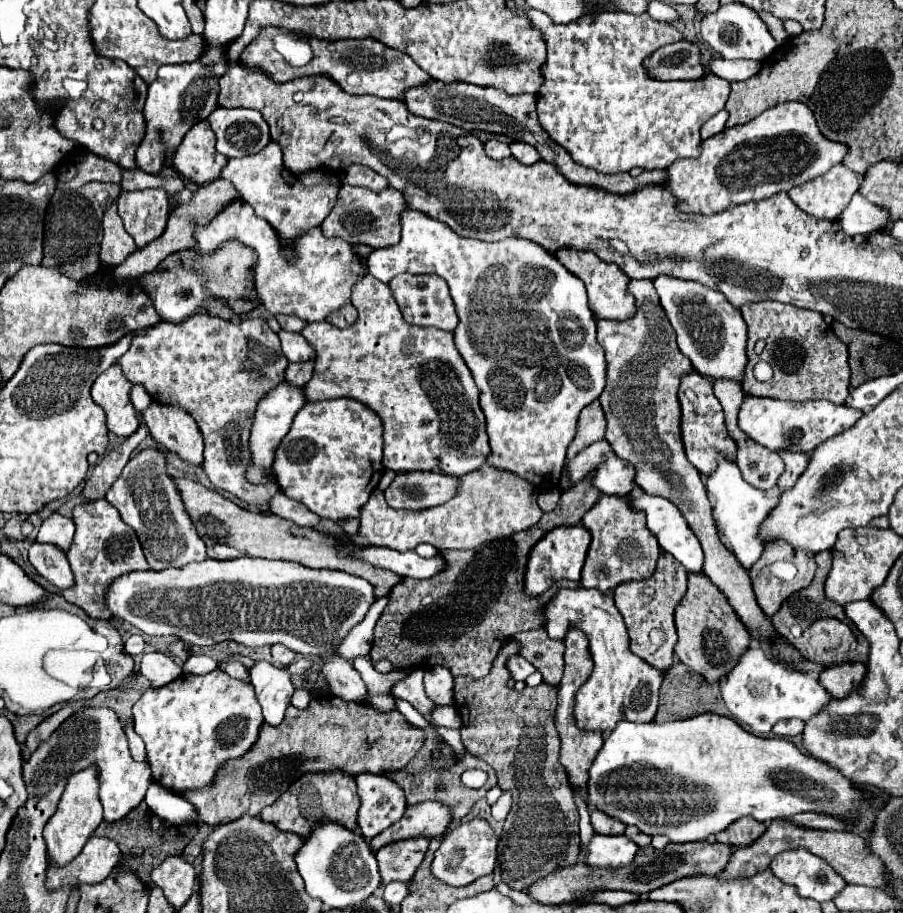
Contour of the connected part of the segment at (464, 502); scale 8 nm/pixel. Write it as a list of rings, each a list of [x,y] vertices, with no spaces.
[[[482,464],[478,470],[458,476],[456,480],[456,494],[448,502],[428,510],[394,510],[386,504],[384,492],[376,488],[360,512],[358,534],[372,546],[384,546],[398,552],[414,550],[422,542],[428,542],[438,550],[470,550],[484,542],[522,532],[542,518],[542,510],[536,502],[540,492],[528,482],[522,482],[522,478],[514,478],[514,474]]]

